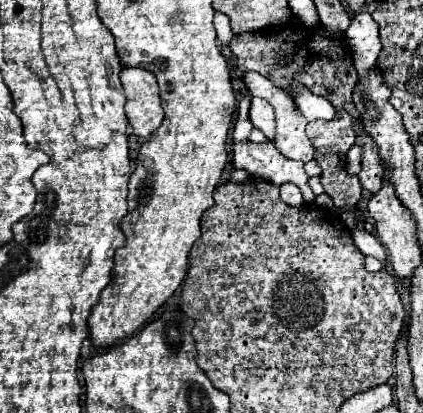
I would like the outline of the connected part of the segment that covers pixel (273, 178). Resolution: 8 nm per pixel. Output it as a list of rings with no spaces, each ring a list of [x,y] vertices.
[[[272,142],[234,144],[234,170],[246,170],[250,176],[276,186],[292,182],[310,196],[308,176],[302,166],[304,164],[298,160],[286,160],[286,156],[282,156]]]

